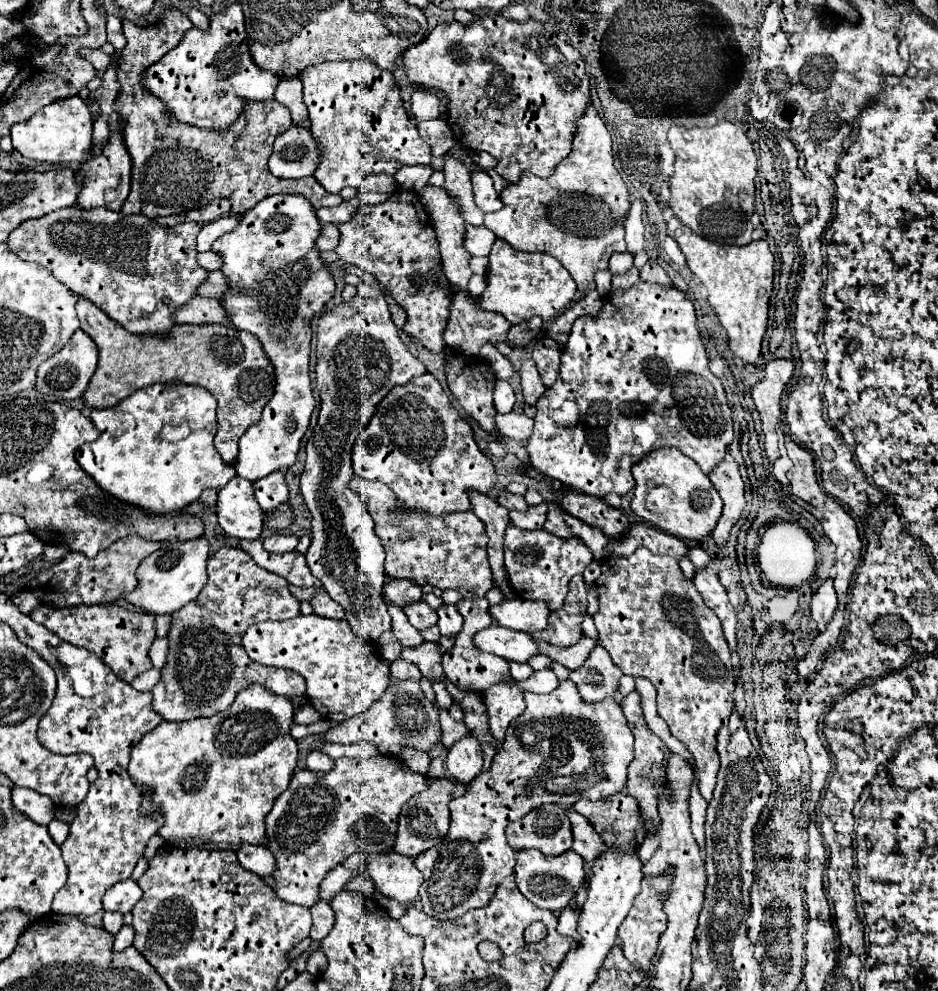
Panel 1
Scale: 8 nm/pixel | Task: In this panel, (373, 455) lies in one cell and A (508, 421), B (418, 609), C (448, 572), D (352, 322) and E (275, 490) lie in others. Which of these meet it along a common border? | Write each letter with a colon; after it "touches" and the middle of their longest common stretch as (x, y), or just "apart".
A: apart
B: apart
C: touches (432, 514)
D: touches (371, 417)
E: apart

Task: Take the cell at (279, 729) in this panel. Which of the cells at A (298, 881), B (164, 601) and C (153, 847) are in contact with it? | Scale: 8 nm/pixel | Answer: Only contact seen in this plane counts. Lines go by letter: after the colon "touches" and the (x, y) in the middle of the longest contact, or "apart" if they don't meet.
A: touches (272, 806)
B: apart
C: touches (163, 838)

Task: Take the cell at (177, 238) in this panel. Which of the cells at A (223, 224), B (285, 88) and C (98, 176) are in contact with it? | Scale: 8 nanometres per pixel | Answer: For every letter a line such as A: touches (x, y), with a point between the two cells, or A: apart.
A: touches (196, 239)
B: apart
C: touches (82, 208)

